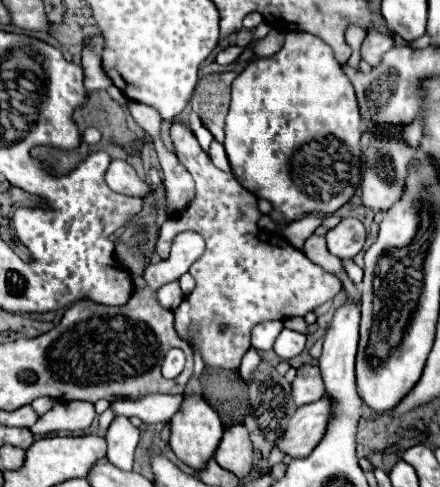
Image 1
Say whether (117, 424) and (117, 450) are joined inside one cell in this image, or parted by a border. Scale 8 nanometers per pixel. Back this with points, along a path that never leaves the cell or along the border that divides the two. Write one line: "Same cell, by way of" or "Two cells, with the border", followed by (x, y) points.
Same cell, by way of (120, 446)

